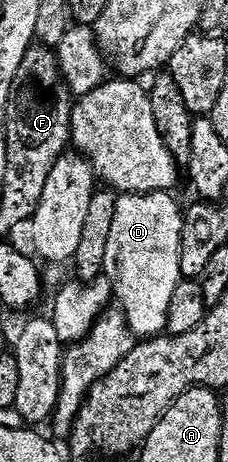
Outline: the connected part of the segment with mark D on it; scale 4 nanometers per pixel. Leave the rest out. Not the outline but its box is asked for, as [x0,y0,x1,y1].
[103,191,184,338]

